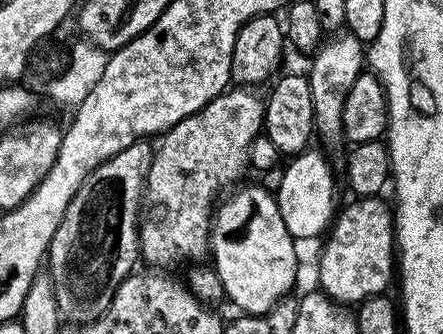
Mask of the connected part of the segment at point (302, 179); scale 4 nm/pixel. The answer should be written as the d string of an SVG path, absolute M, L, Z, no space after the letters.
M315 148L304 150L289 162L292 163L283 167L282 186L275 193L278 212L282 212L282 221L293 240L319 239L331 227L337 209L336 182L332 179L332 170Z

